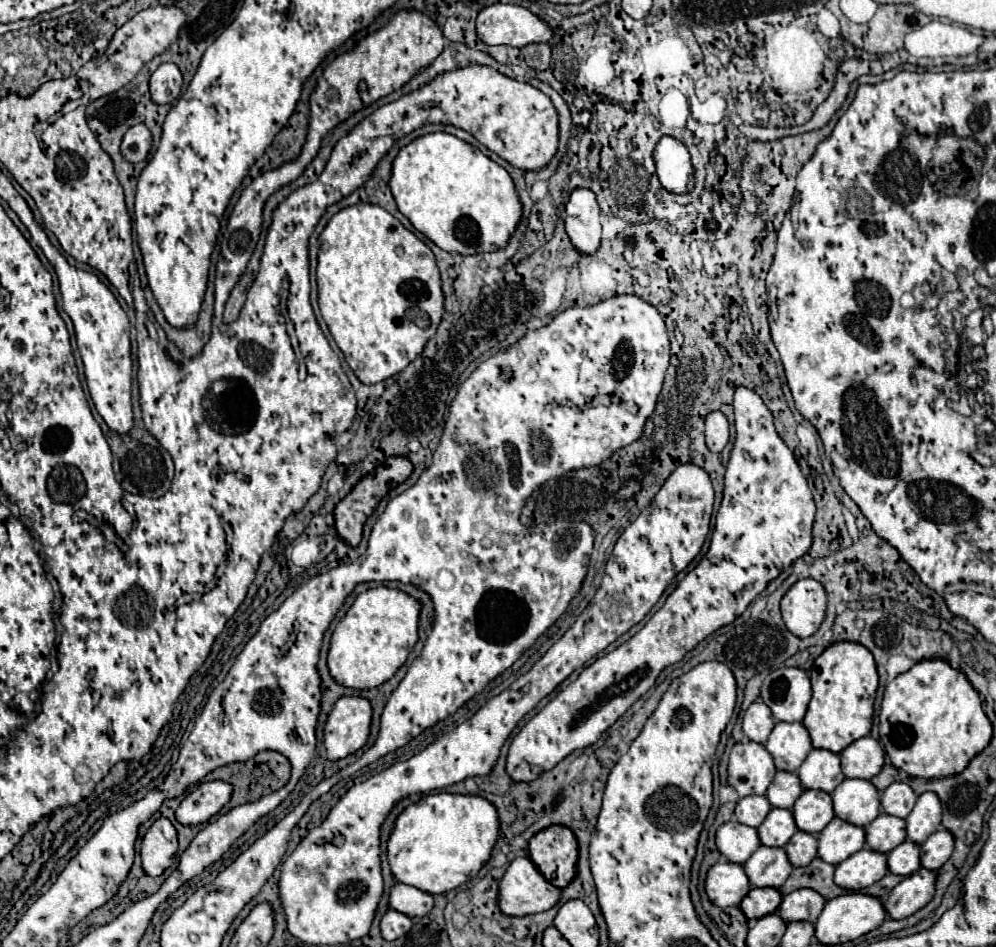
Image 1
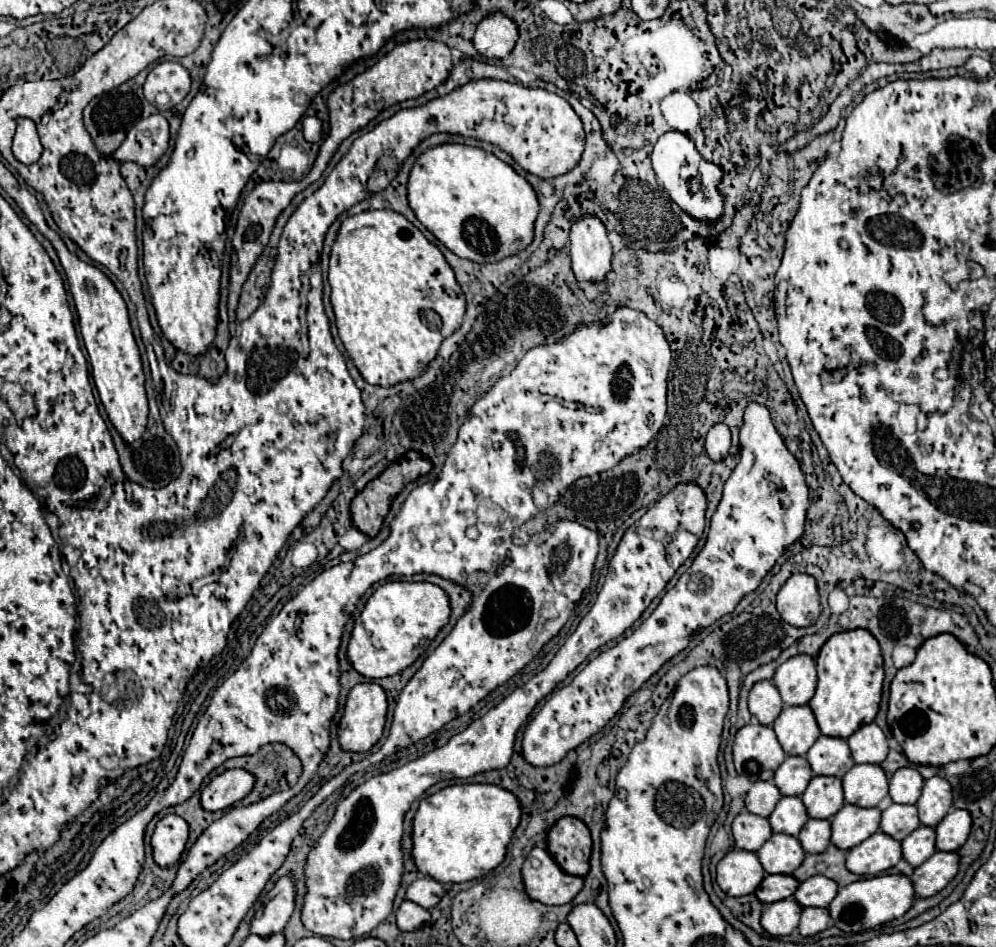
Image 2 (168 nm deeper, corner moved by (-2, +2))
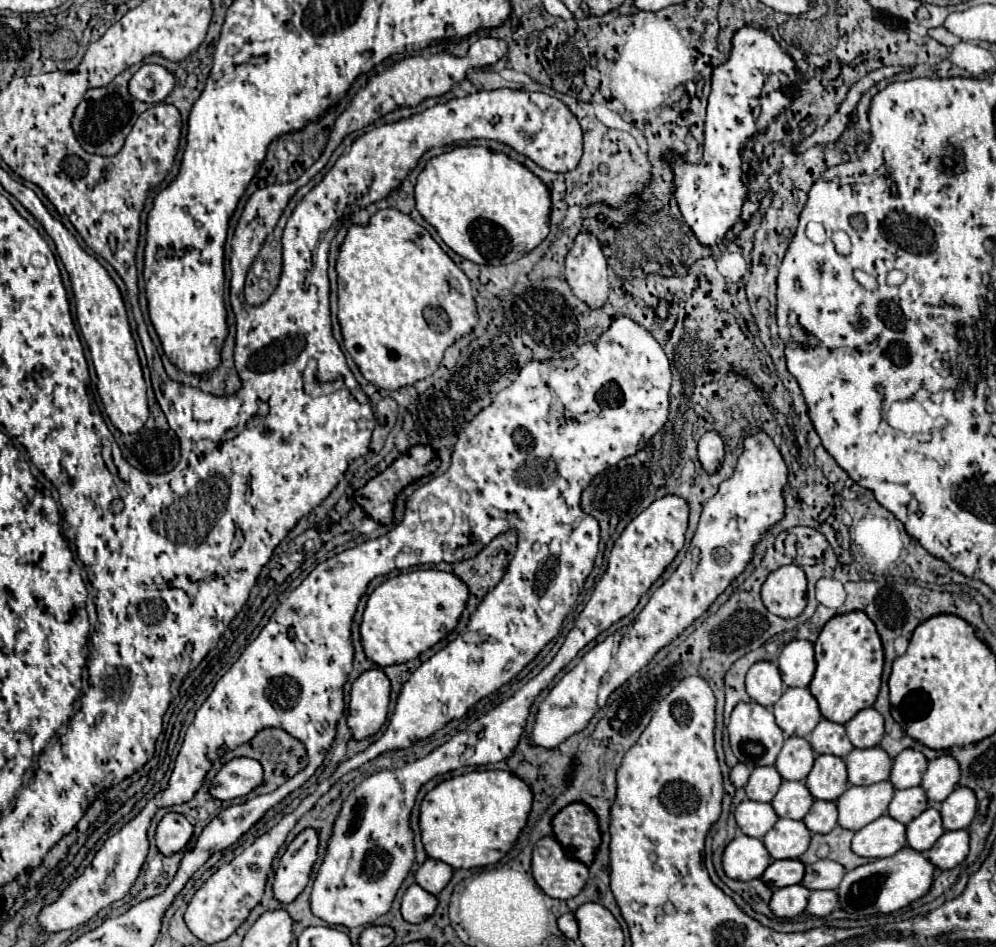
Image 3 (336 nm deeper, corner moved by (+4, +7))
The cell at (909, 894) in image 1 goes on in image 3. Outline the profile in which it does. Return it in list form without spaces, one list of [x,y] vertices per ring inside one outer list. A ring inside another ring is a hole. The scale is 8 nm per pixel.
[[[947,831],[939,841],[929,849],[927,857],[939,869],[951,869],[959,865],[969,853],[969,831]]]

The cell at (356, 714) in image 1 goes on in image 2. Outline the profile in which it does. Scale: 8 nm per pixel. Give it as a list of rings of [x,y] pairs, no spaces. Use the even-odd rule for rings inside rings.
[[[373,682],[357,684],[347,696],[345,710],[343,710],[343,716],[341,716],[339,726],[337,726],[341,750],[345,750],[345,752],[367,752],[367,750],[371,750],[371,746],[377,744],[377,740],[383,734],[385,714],[387,714],[387,698],[385,698],[383,688],[373,684]]]

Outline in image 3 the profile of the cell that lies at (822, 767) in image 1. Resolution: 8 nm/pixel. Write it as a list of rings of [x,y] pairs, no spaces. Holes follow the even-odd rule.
[[[821,719],[817,723],[817,727],[811,733],[809,743],[817,755],[831,753],[837,757],[845,757],[845,755],[849,755],[849,751],[853,751],[853,745],[849,743],[849,739],[845,735],[845,727],[841,723],[833,723],[829,719]]]

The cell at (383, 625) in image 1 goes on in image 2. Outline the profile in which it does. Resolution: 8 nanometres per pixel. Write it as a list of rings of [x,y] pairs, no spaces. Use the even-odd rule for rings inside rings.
[[[387,582],[367,600],[355,620],[347,658],[367,680],[395,676],[411,666],[449,620],[447,594],[429,582]]]

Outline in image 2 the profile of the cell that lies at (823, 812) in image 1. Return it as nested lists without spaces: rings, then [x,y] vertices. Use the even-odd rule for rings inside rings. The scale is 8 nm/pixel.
[[[815,776],[801,798],[809,818],[817,820],[833,818],[845,804],[841,780],[835,776]]]

